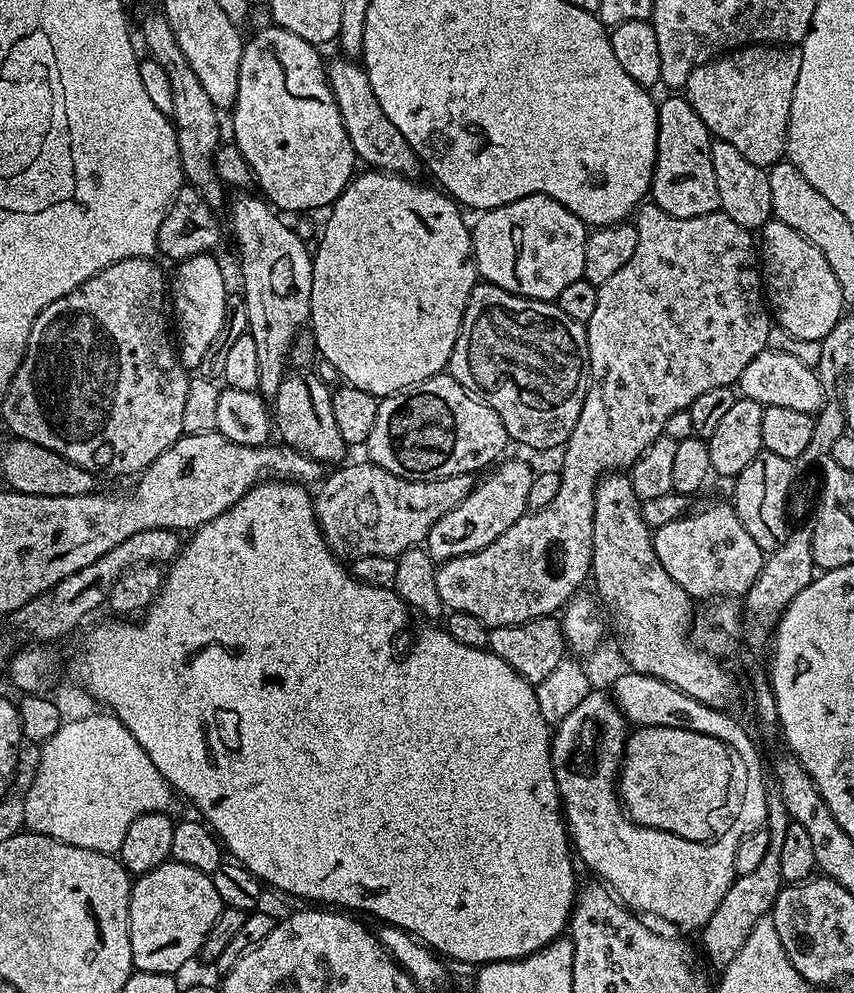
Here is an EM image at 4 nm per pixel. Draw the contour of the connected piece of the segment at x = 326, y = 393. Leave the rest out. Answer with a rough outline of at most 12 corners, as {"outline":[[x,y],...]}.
{"outline":[[312,370],[289,371],[270,404],[274,432],[321,466],[350,445],[333,389]]}

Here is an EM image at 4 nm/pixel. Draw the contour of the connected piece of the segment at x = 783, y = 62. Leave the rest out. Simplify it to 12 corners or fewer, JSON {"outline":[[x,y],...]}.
{"outline":[[749,44],[683,91],[715,139],[786,156],[799,47]]}

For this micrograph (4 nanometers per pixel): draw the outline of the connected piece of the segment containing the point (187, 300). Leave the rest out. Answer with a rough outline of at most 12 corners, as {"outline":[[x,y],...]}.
{"outline":[[209,254],[170,276],[178,355],[199,369],[228,317],[230,289]]}

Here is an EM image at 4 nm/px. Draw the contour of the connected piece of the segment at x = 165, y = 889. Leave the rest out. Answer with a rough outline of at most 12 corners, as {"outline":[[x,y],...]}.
{"outline":[[169,858],[135,877],[133,969],[179,973],[224,903]]}

